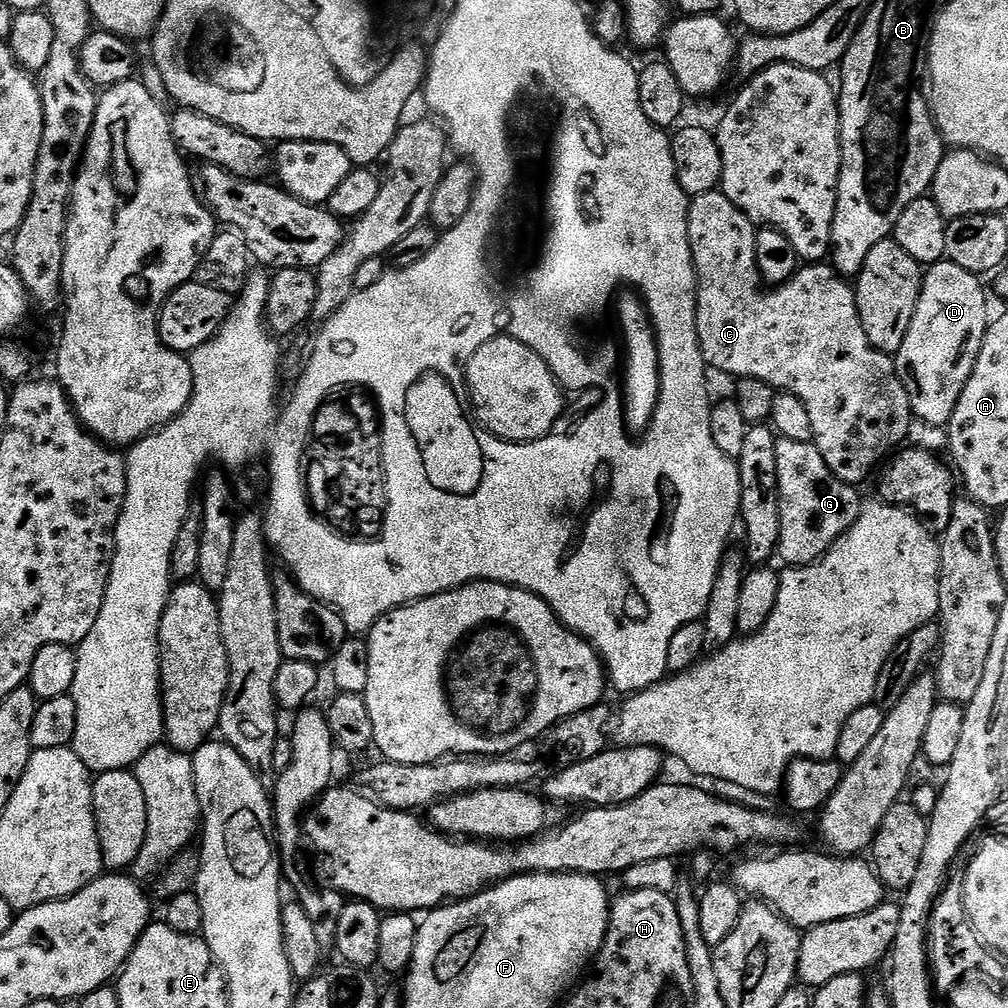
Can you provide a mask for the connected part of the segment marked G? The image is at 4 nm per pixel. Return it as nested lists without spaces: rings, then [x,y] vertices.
[[[783,438],[777,439],[776,449],[778,450],[778,486],[780,487],[780,547],[778,549],[779,559],[784,559],[783,562],[788,566],[799,566],[801,564],[813,564],[815,560],[819,560],[845,532],[849,532],[854,526],[854,522],[858,522],[860,513],[862,511],[862,503],[860,504],[860,496],[856,493],[857,489],[851,484],[847,484],[841,480],[835,472],[832,471],[831,466],[825,462],[824,453],[820,451],[819,447],[812,442],[794,442],[793,440],[785,440]]]

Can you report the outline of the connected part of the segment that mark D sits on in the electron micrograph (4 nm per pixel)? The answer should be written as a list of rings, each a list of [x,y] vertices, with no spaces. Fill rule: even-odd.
[[[947,258],[931,265],[923,273],[923,277],[920,301],[910,322],[910,330],[899,352],[895,353],[894,359],[900,378],[908,387],[909,396],[912,397],[913,417],[917,421],[944,426],[954,414],[958,398],[962,398],[962,390],[966,382],[970,382],[970,374],[978,362],[978,354],[982,350],[984,335],[987,334],[990,323],[988,296],[980,285],[981,277],[977,273],[966,270]]]

